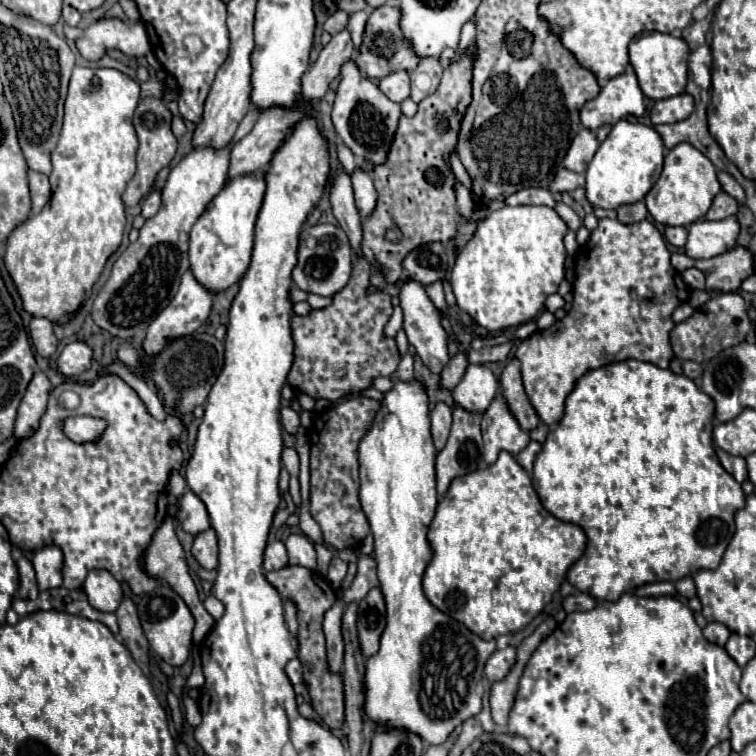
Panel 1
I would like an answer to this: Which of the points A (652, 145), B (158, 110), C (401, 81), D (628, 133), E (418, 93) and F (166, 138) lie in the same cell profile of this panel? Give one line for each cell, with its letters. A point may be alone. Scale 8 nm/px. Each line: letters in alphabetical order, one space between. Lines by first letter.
A D
B F
C
E

